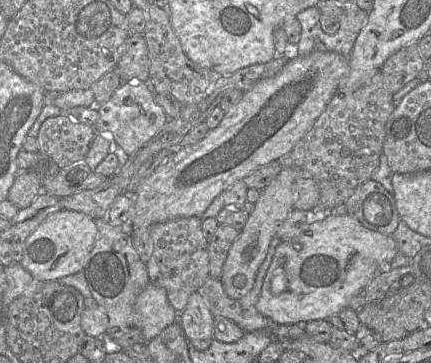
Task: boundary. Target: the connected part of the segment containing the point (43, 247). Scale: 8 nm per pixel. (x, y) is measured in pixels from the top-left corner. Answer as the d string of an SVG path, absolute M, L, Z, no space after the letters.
M60 210L49 215L25 241L21 265L39 281L55 281L86 267L99 231L96 221L83 212Z

